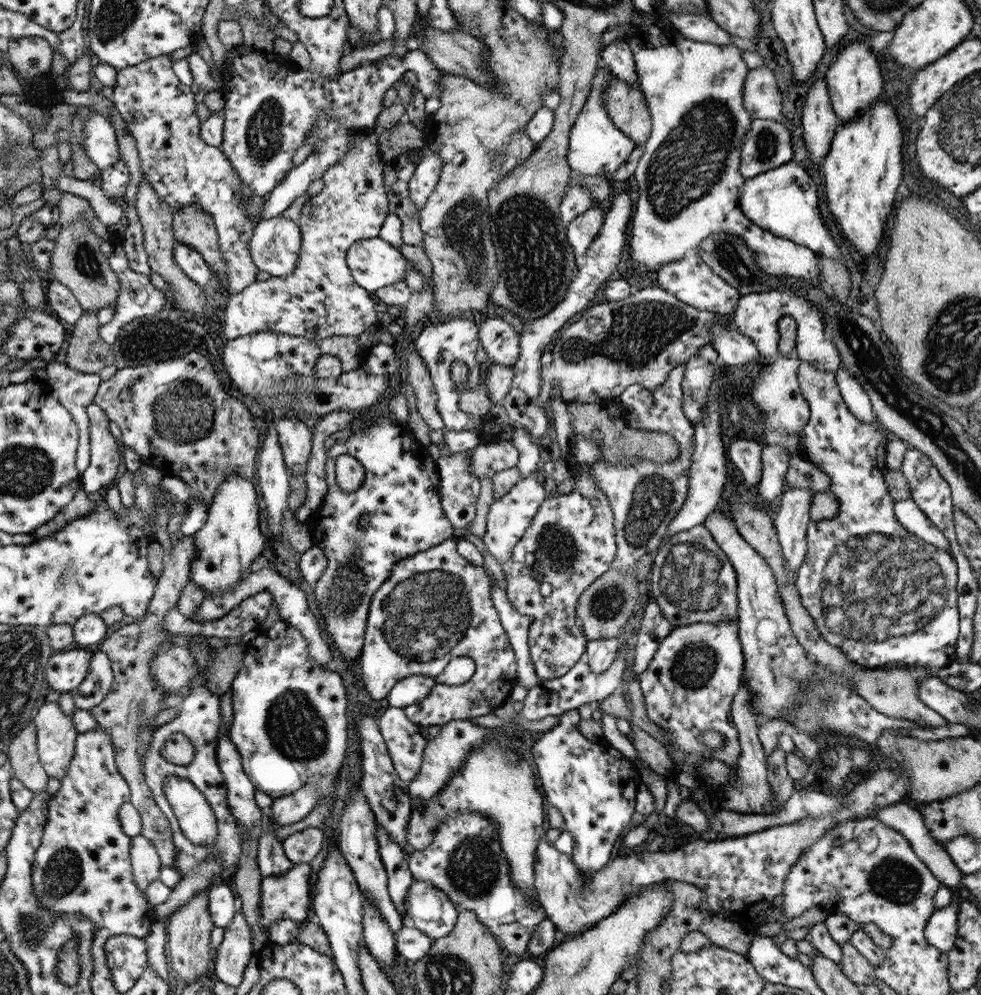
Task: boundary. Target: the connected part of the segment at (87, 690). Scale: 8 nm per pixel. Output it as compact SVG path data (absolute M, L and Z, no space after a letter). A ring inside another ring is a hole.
M100 650L93 651L88 676L77 689L71 690L75 708L89 712L102 702L113 683L110 659Z

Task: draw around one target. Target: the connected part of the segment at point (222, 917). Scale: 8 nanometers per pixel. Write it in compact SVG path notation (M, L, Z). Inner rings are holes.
M227 884L212 885L209 892L209 912L214 924L222 929L230 926L237 917L239 900Z

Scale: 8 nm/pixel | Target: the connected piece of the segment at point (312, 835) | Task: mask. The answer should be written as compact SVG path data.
M308 827L290 834L283 841L285 855L294 863L309 863L324 846L324 830Z

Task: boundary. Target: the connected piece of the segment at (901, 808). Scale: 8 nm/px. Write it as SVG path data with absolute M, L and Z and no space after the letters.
M898 802L880 807L872 817L877 818L892 830L901 832L902 836L910 843L916 856L926 864L943 886L951 887L955 891L961 887L962 876L965 874L954 864L951 856L931 837L920 812L910 808L906 802Z

